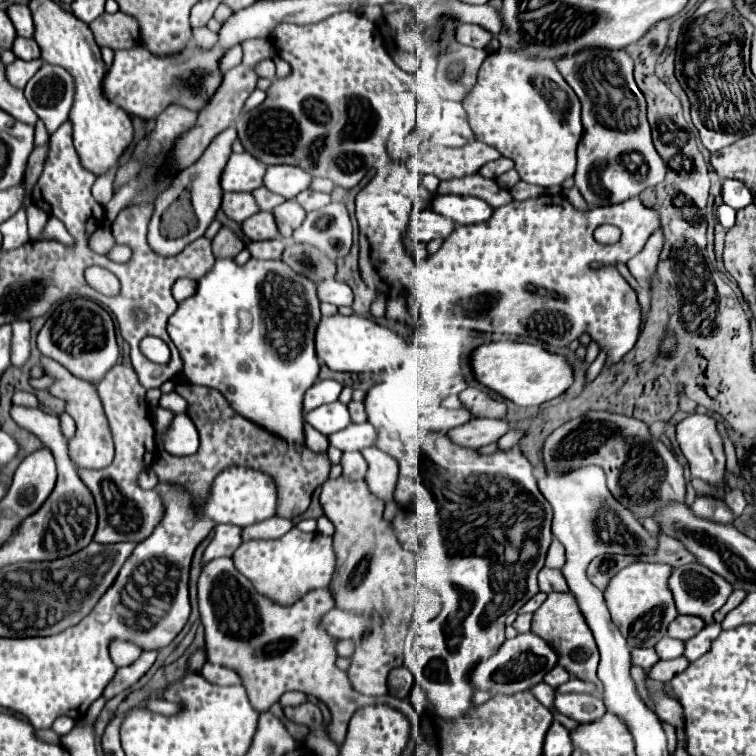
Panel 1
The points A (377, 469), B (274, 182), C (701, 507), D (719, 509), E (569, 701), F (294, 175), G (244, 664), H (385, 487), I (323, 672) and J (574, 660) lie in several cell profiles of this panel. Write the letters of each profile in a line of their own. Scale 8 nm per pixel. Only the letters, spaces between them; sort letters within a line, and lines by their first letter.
A H
B F
C D
E
G I
J

